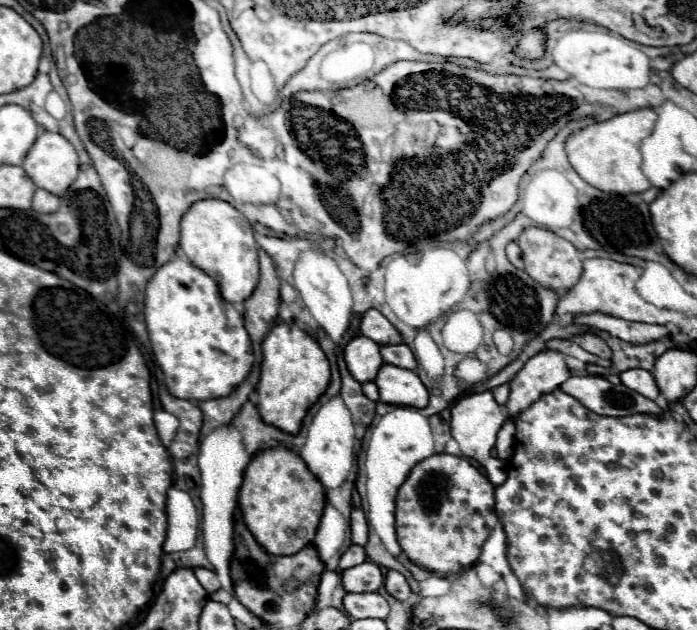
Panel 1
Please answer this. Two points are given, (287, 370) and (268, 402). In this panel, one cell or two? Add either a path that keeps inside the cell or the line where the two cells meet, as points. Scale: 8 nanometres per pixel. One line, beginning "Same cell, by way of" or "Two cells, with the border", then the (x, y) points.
Same cell, by way of (275, 396)

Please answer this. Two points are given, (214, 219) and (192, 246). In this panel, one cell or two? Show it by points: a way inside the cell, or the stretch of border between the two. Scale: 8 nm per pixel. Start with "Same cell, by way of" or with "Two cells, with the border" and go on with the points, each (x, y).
Same cell, by way of (209, 236)

